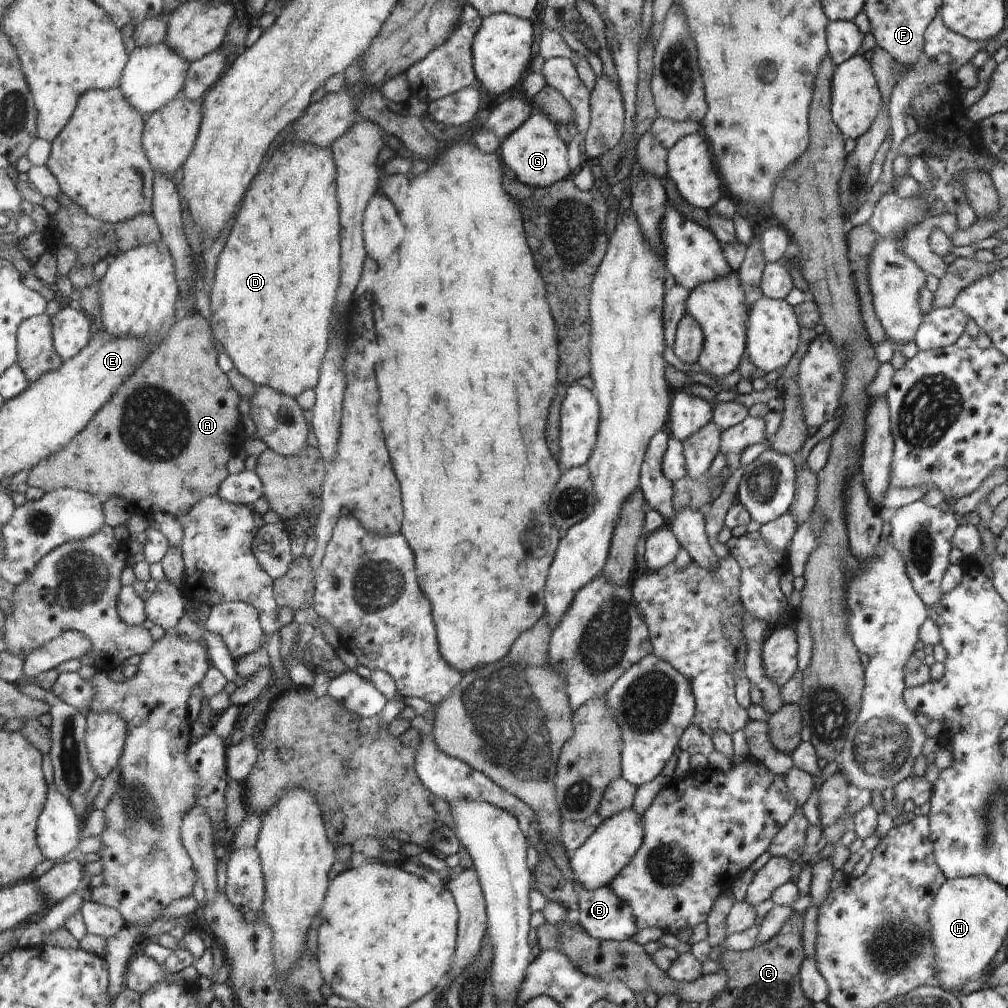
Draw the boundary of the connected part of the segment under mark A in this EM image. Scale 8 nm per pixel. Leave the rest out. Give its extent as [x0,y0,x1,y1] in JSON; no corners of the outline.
[30,312,245,520]

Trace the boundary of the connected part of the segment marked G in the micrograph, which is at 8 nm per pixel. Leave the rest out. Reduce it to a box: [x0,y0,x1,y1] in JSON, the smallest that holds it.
[498,110,570,188]

